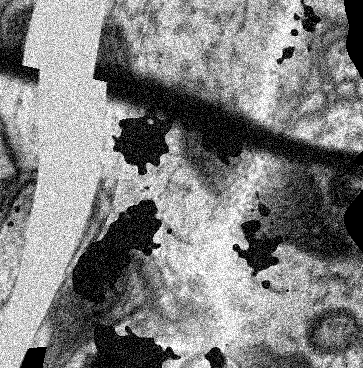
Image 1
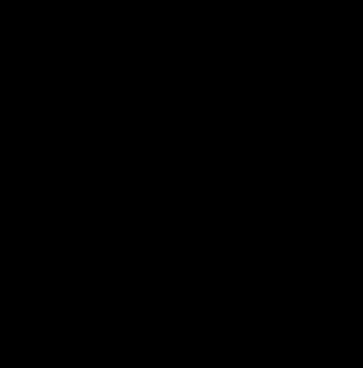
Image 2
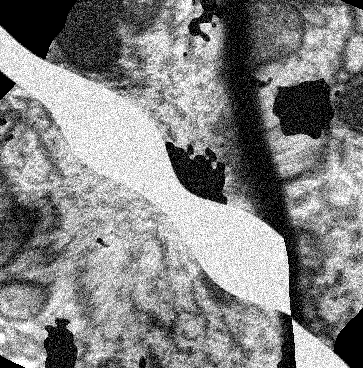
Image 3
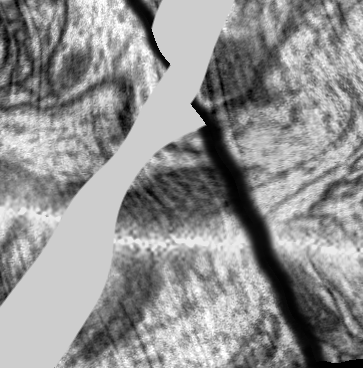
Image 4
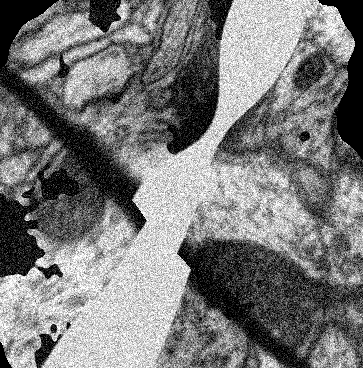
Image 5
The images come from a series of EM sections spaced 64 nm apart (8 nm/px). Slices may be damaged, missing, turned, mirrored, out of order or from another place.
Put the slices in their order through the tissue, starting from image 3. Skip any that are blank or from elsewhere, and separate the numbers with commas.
3, 4, 1, 5

